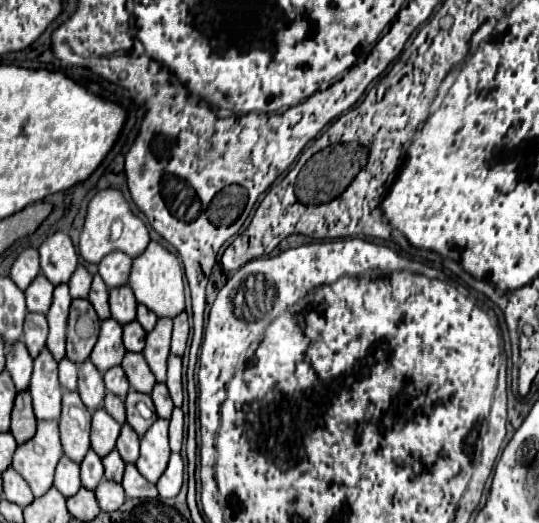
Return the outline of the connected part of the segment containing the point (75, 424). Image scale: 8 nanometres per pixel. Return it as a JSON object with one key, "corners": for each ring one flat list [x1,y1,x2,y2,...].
{"corners":[[65,391,59,417,59,433,65,455,75,463,81,463,89,449,89,423,91,413,85,409,79,393]]}

